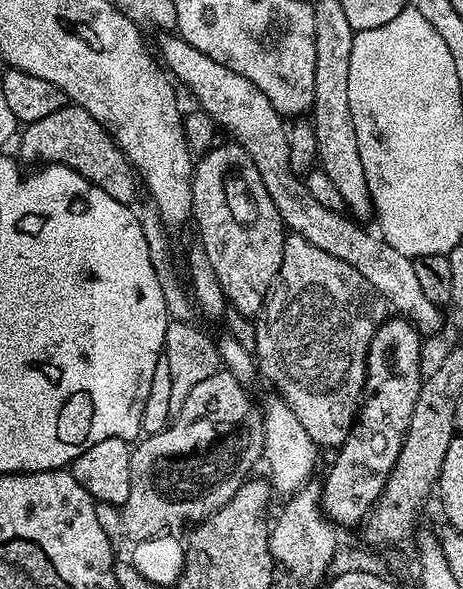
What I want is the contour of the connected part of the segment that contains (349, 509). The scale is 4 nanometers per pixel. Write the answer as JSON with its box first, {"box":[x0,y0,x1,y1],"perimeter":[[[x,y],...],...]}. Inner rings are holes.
{"box":[321,318,423,526],"perimeter":[[[396,318],[397,320],[389,320],[386,324],[378,323],[376,325],[373,337],[369,343],[369,349],[367,350],[367,358],[365,359],[365,390],[363,393],[363,399],[361,407],[357,414],[357,419],[354,423],[353,429],[349,431],[349,437],[347,437],[343,443],[341,443],[337,456],[333,460],[333,465],[329,468],[329,477],[325,480],[325,488],[321,492],[321,506],[325,515],[329,518],[334,525],[340,526],[340,524],[353,524],[356,520],[364,521],[368,517],[372,507],[376,504],[378,498],[381,497],[382,492],[385,490],[385,483],[387,478],[391,474],[391,470],[397,462],[397,455],[401,453],[401,446],[403,443],[403,430],[409,427],[409,419],[413,414],[413,407],[415,406],[415,398],[419,394],[421,389],[421,382],[423,379],[423,371],[421,372],[421,340],[423,340],[422,333],[418,332],[408,320],[404,318]]]}

